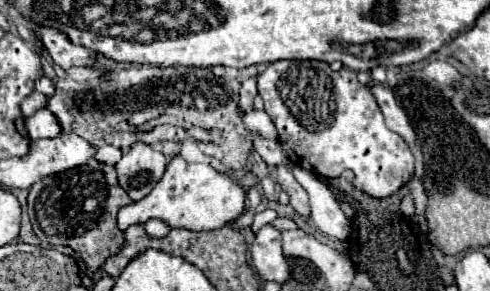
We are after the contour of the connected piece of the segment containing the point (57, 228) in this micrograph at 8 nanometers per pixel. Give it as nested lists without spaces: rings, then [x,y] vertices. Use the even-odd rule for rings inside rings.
[[[90,161],[70,171],[36,181],[28,193],[28,215],[34,233],[44,245],[66,245],[80,253],[90,271],[96,271],[108,257],[122,251],[124,235],[116,225],[116,215],[130,203],[132,199],[118,185],[116,169],[112,165]]]

